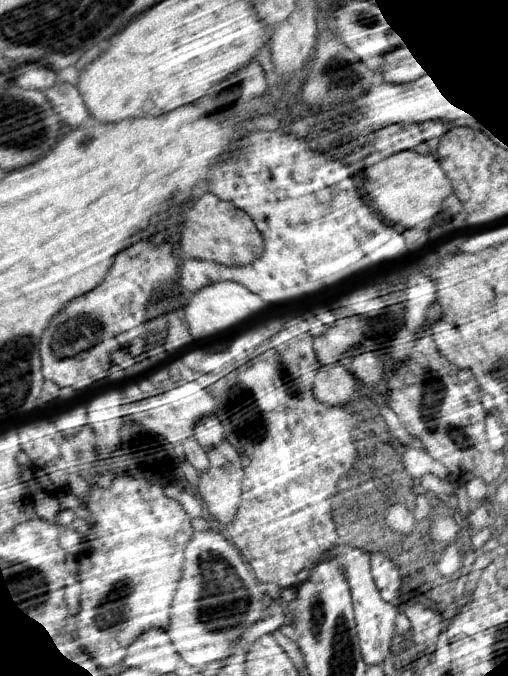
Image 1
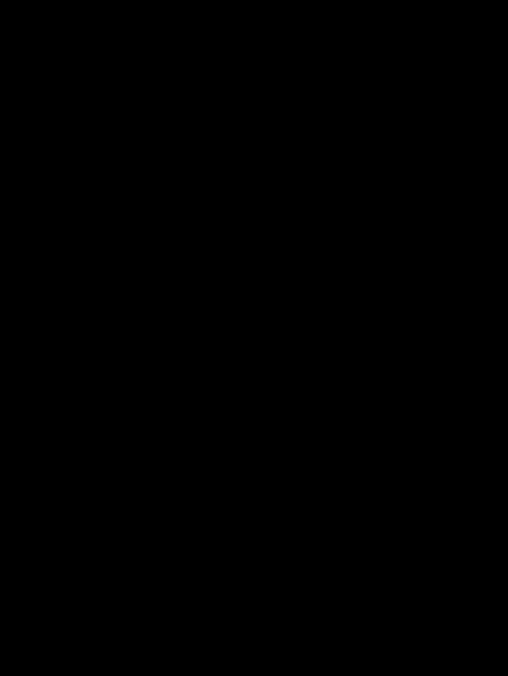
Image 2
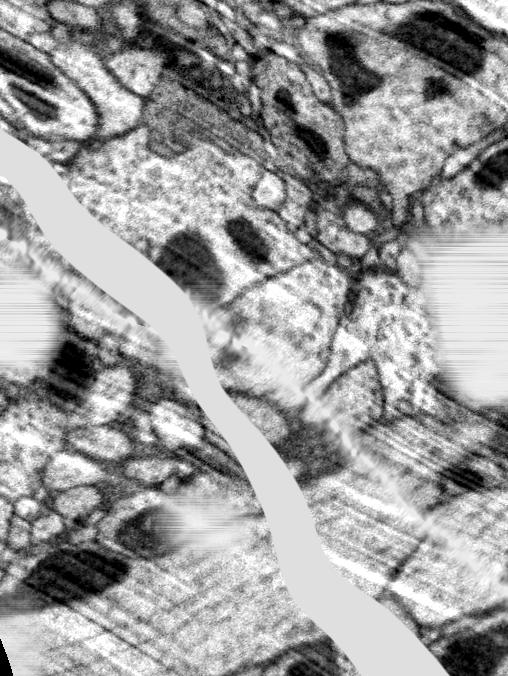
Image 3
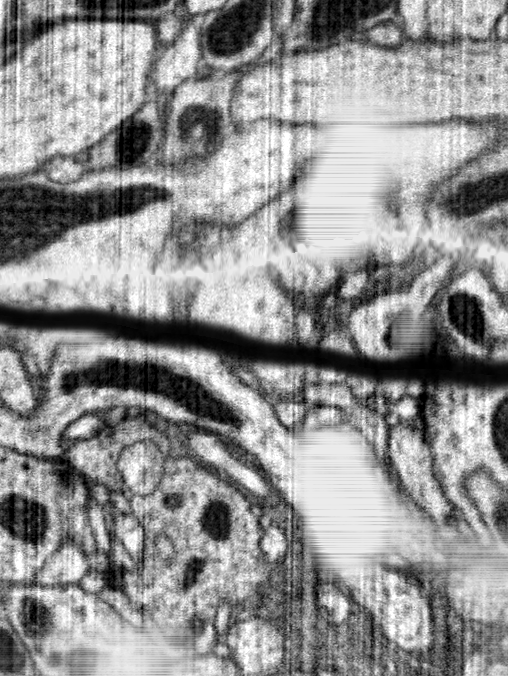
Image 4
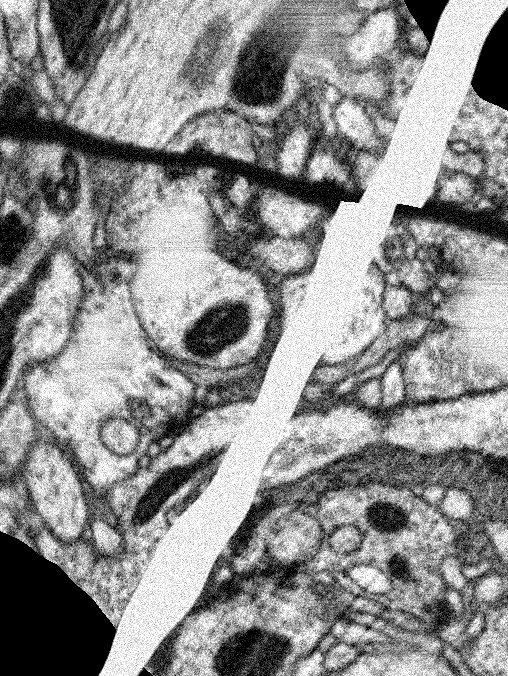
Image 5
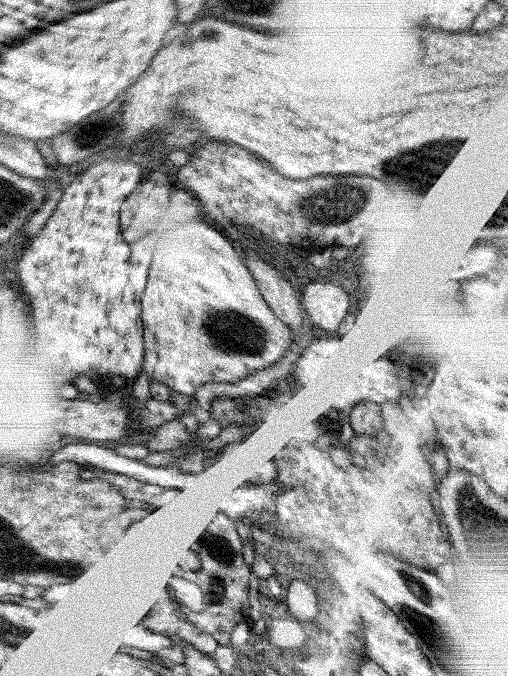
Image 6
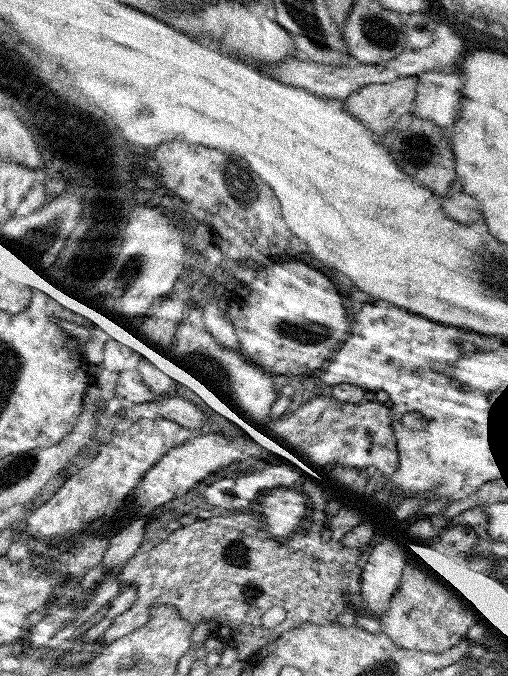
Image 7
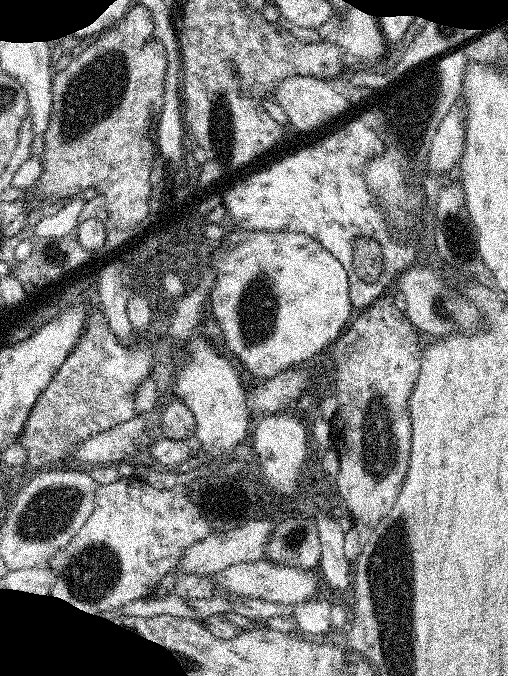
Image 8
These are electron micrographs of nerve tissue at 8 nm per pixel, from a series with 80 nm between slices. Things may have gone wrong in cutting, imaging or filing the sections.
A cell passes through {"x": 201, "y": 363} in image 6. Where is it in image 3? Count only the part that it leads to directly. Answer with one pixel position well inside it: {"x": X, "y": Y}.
{"x": 272, "y": 340}

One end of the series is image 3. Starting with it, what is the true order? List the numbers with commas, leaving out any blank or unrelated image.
3, 1, 6, 8, 5, 4, 7

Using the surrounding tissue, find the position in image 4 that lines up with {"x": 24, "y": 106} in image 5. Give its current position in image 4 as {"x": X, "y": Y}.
{"x": 266, "y": 9}

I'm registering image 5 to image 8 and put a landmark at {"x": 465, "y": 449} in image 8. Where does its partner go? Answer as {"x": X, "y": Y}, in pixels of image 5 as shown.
{"x": 146, "y": 98}

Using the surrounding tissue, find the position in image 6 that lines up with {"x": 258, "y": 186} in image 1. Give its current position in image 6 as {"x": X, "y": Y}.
{"x": 98, "y": 213}

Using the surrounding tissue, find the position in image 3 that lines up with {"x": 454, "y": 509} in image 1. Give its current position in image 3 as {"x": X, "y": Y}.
{"x": 230, "y": 47}

